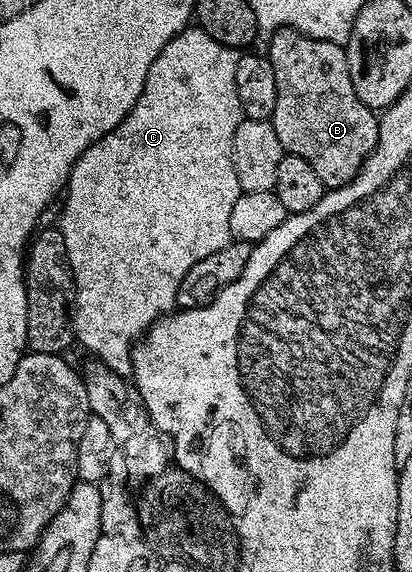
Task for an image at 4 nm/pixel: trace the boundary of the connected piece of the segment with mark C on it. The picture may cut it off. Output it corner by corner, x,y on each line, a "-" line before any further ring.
189,25
181,34
174,36
166,48
162,48
160,55
150,64
150,68
144,74
144,87
142,96
134,104
134,108
106,136
102,136
74,164
74,168
68,177
66,193
63,195
64,207
60,210
60,222
58,229
66,238
66,256
70,260
70,268
76,285
76,301
74,303
74,338
77,343
81,342
89,350
91,357
106,364
111,370
120,372
129,365
133,343
143,335
144,331
153,322
163,318
176,306
176,293
179,285
186,277
186,272
193,268
198,260
221,251
234,241
230,232
230,211
241,194
238,184
238,172
232,159
232,141
236,130
244,121
244,109
240,107
238,100
238,88
234,84
234,72
240,59
241,51
231,46
218,44
214,36
210,36
199,25

